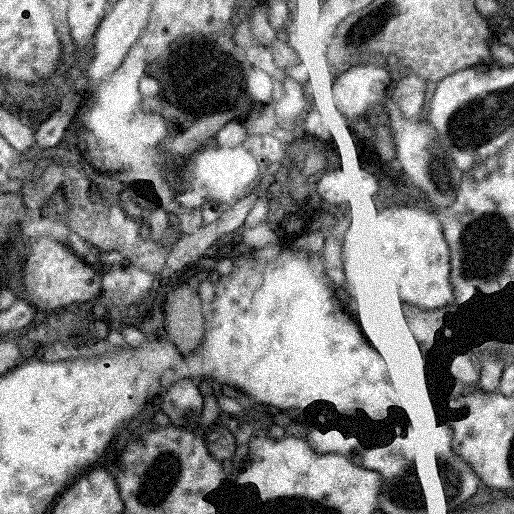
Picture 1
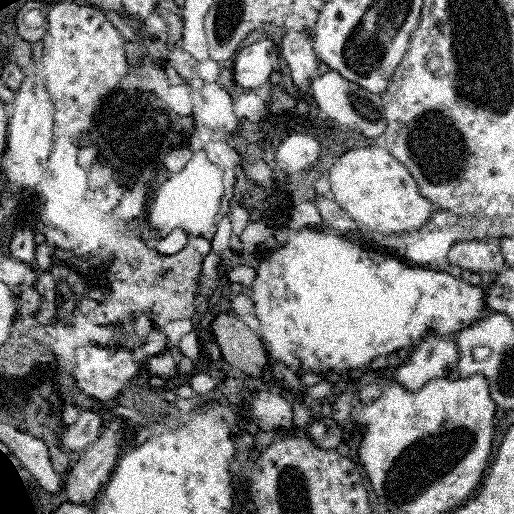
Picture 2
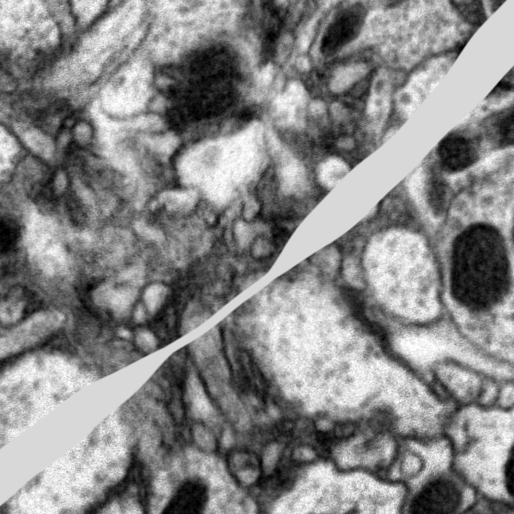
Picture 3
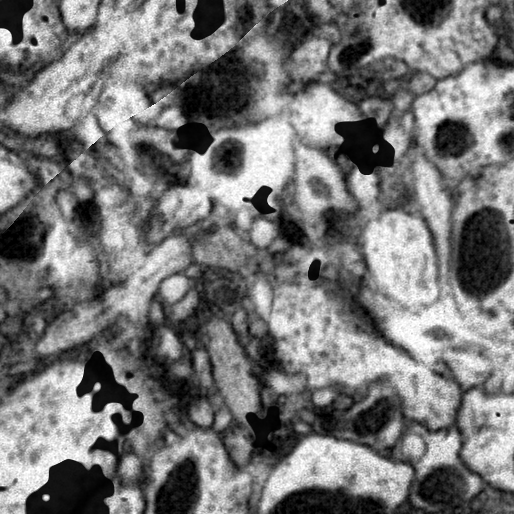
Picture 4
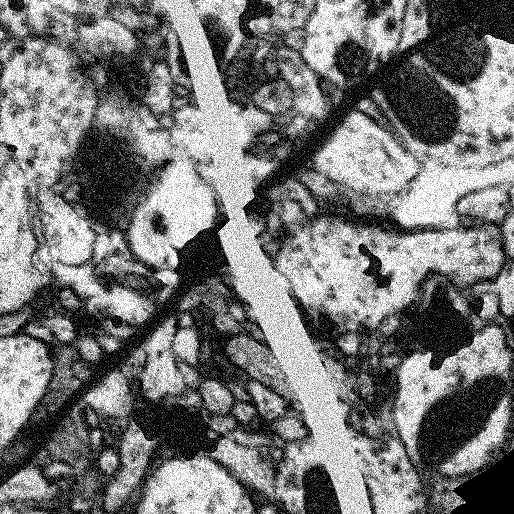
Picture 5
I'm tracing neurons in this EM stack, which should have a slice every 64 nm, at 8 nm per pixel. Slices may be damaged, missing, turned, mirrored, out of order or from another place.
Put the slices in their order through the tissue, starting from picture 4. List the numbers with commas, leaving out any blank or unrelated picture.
4, 5, 3, 2, 1

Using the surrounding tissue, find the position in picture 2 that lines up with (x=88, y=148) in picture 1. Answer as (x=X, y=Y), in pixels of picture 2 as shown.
(x=61, y=243)

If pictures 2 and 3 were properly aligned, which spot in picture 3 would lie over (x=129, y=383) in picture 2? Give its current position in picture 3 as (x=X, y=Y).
(x=74, y=291)

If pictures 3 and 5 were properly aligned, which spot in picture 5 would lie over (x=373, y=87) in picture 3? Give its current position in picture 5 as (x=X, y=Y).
(x=282, y=61)

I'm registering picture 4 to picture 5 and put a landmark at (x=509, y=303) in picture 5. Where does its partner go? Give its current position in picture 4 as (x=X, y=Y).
(x=431, y=456)

